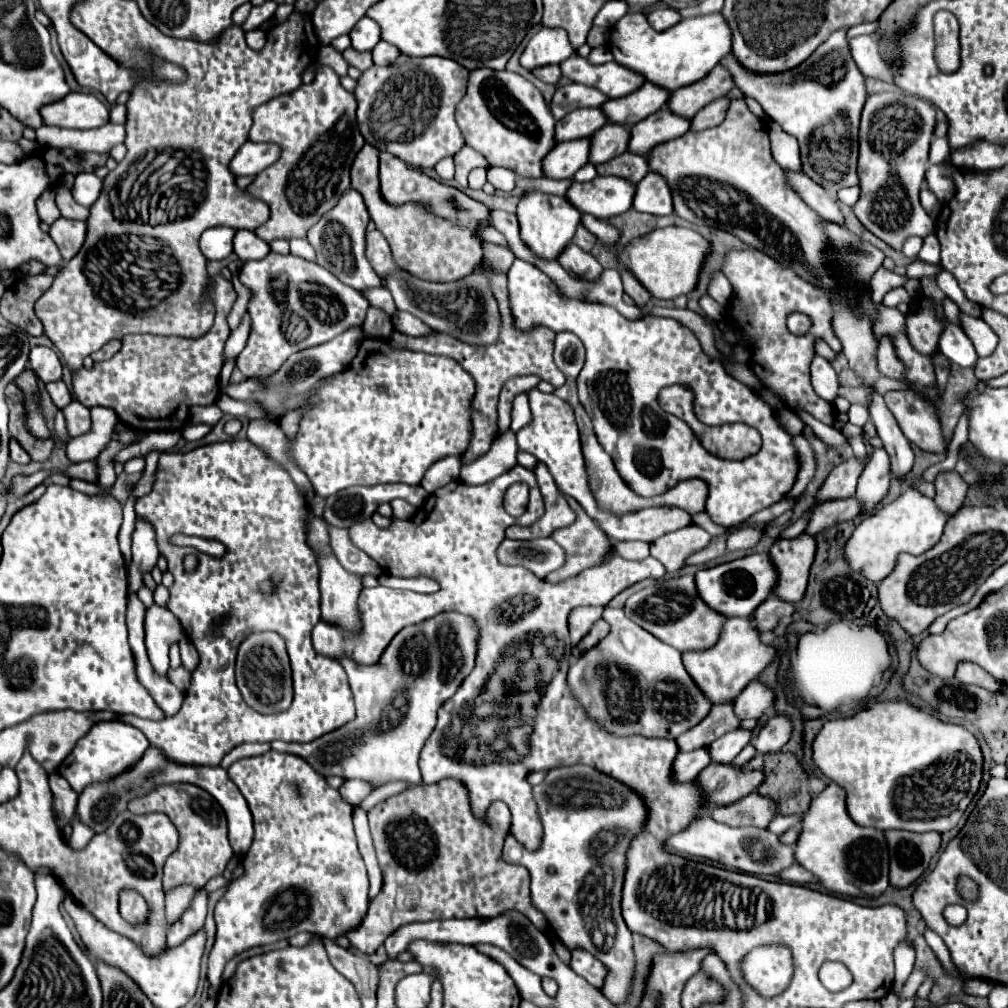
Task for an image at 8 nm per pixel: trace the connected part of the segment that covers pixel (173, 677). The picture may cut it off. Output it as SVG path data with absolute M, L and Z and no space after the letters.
M183 666L181 668L171 668L169 672L167 672L167 678L171 680L171 684L173 686L177 686L177 688L181 688L183 692L189 688L189 680L191 680L191 672L189 670L185 670Z

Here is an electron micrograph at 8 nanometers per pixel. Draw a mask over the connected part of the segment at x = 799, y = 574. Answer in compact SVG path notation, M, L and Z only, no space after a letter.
M809 534L793 540L777 540L769 550L769 558L777 570L777 584L771 594L785 602L799 602L807 588L813 556L815 538Z

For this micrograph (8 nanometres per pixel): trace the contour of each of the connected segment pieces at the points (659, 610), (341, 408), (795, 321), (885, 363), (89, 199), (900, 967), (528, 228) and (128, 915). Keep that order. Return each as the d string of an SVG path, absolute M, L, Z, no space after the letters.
M679 576L679 578L663 580L659 582L659 586L643 588L627 598L623 610L625 616L629 616L629 620L651 632L661 642L677 648L679 652L709 650L717 642L721 626L725 622L721 614L707 608L703 600L697 596L693 576Z
M365 338L349 368L333 374L299 406L303 414L297 436L293 438L293 458L309 476L315 494L319 496L331 496L345 486L357 484L373 486L381 482L405 482L419 485L427 466L445 456L461 456L465 452L471 440L469 404L473 392L473 378L455 360L413 352L409 348L395 348L391 340L383 338Z
M793 312L787 316L787 326L791 332L809 332L809 318L807 316L801 316L801 312Z
M881 336L879 340L879 372L887 378L903 378L905 376L905 364L901 364L901 358L895 352L895 344L891 336Z
M77 174L75 186L71 190L75 202L89 208L97 200L99 192L101 192L101 178L97 178L95 174Z
M903 942L895 948L895 996L901 998L901 988L905 984L905 980L909 978L911 970L913 970L913 964L915 964L915 952L909 950L909 946Z
M527 192L519 206L517 206L517 218L519 218L519 228L521 228L521 240L525 246L543 260L557 260L565 246L571 242L575 236L575 230L581 222L581 212L573 208L565 198L561 196L551 196L543 192Z
M125 888L119 896L119 912L125 920L129 920L129 924L145 924L149 918L149 904L145 904L145 900L141 900L141 896L133 890Z

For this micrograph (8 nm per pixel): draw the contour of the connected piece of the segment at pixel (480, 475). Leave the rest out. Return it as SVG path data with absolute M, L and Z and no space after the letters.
M503 434L487 454L477 458L477 462L467 464L461 468L461 480L465 484L485 484L499 474L511 470L517 464L517 442L515 434Z

